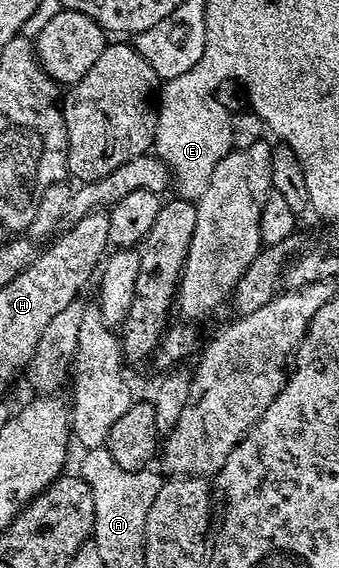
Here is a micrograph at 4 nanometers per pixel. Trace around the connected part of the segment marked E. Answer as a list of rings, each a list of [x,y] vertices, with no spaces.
[[[216,90],[206,91],[202,99],[198,95],[190,95],[190,99],[166,99],[166,103],[160,99],[156,103],[156,122],[154,124],[154,146],[158,158],[166,163],[170,171],[172,187],[181,198],[191,201],[197,201],[208,189],[208,181],[212,177],[212,169],[226,154],[231,151],[230,141],[230,115],[221,107],[216,97]]]

